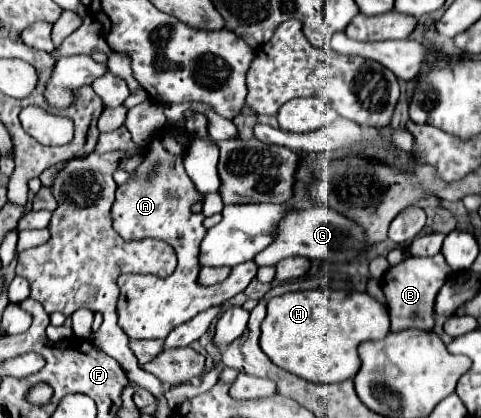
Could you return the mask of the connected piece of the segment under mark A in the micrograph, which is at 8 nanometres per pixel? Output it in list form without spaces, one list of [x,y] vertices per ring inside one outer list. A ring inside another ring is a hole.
[[[162,131],[150,143],[144,163],[136,169],[136,177],[120,185],[116,191],[116,201],[112,207],[114,229],[124,239],[158,237],[170,243],[178,255],[176,271],[164,281],[158,281],[158,277],[152,277],[152,275],[120,275],[118,277],[118,287],[120,287],[120,299],[118,299],[120,321],[118,323],[130,339],[162,339],[174,327],[190,321],[200,311],[220,305],[228,301],[230,297],[234,297],[236,293],[244,291],[248,283],[256,277],[258,267],[254,265],[254,261],[248,261],[232,269],[232,275],[220,285],[214,285],[214,287],[198,285],[198,273],[200,273],[198,235],[204,235],[206,229],[202,225],[204,215],[192,213],[190,207],[204,197],[202,193],[194,189],[194,183],[190,181],[190,177],[186,177],[182,161],[184,161],[182,133]]]

